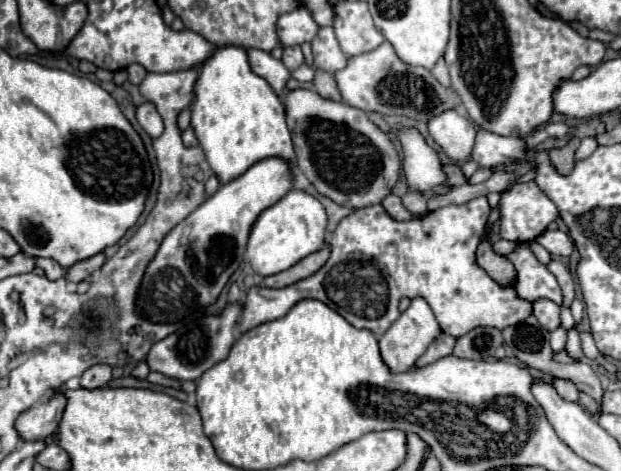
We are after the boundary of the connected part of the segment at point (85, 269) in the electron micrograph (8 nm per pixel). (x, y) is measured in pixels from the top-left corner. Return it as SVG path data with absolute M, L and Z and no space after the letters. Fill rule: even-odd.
M103 253L93 255L93 257L89 257L89 259L83 259L83 261L75 263L75 265L71 265L71 267L65 271L65 279L67 279L67 281L73 281L73 283L79 283L79 281L87 279L93 271L97 271L97 269L103 265L103 261L105 261L105 255L103 255Z

